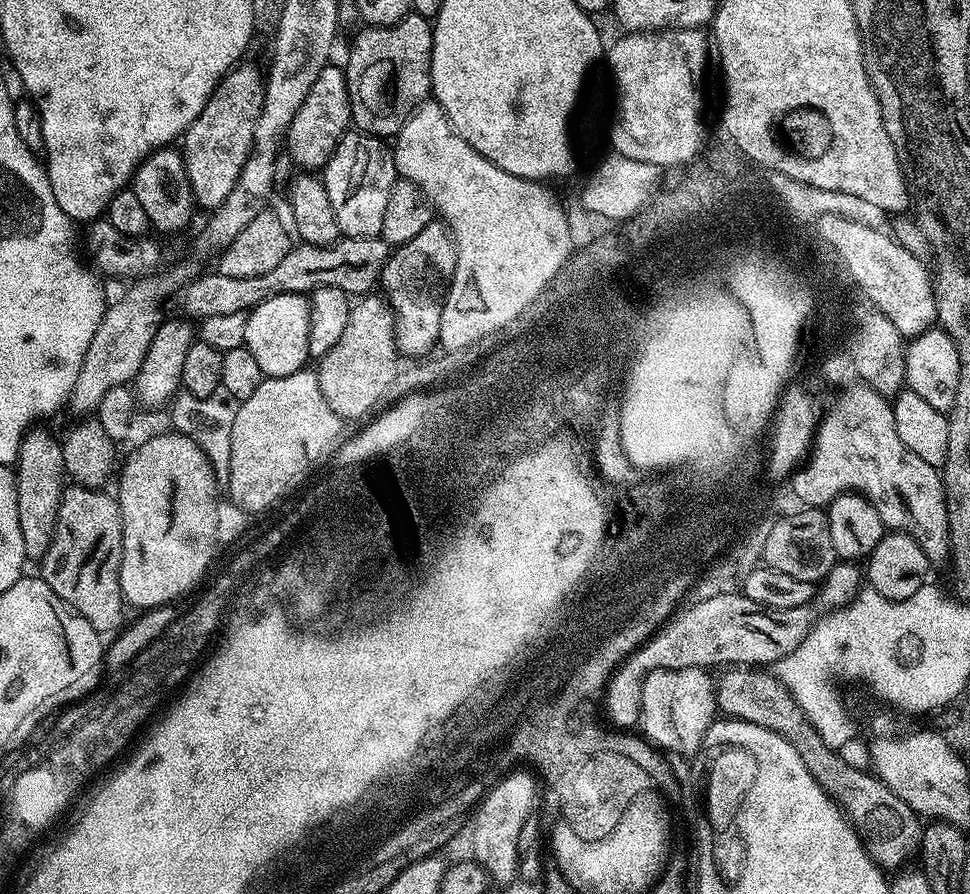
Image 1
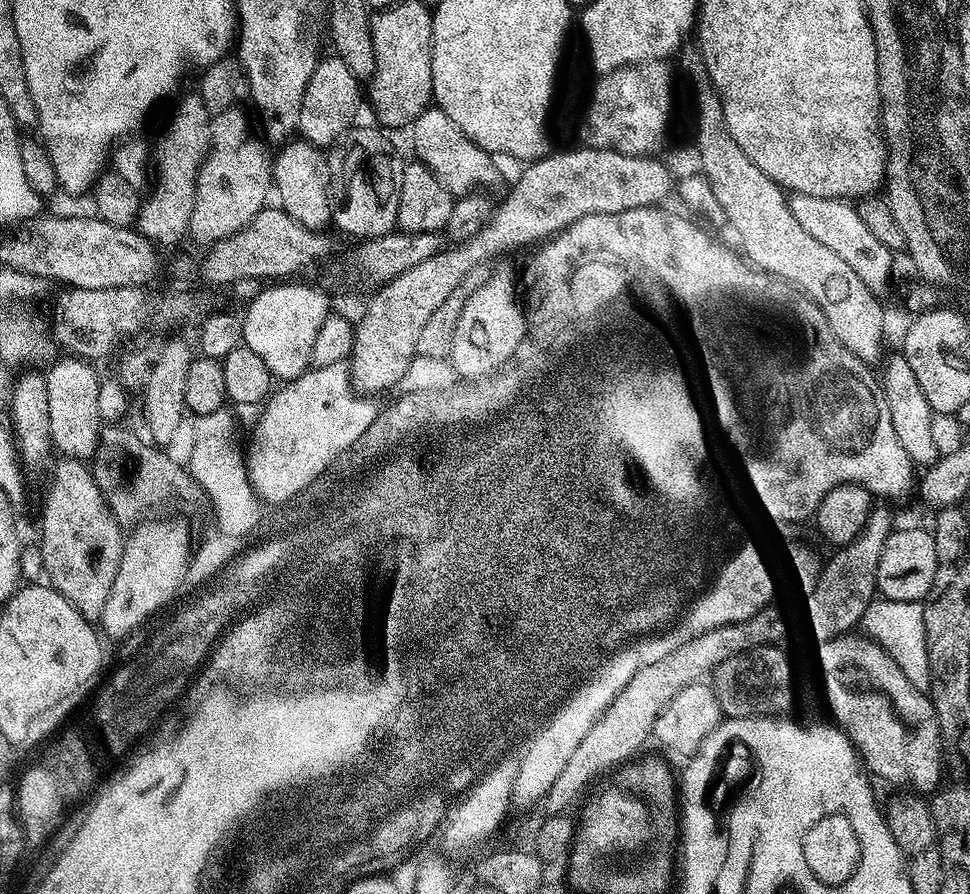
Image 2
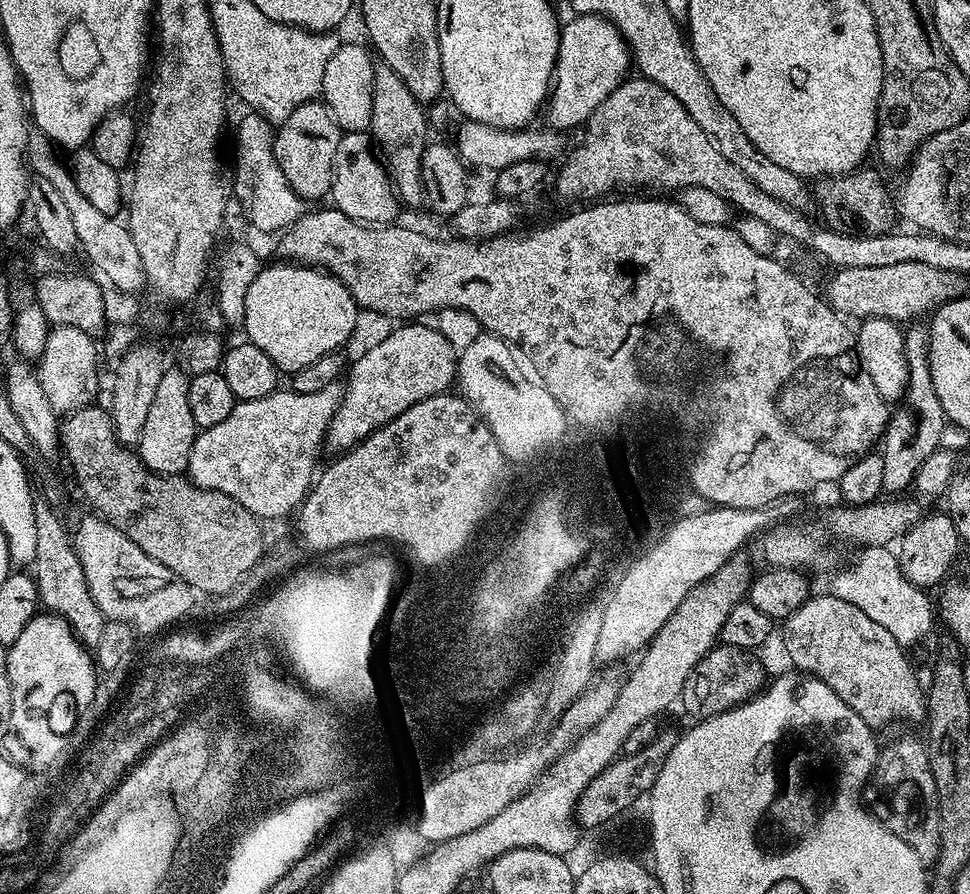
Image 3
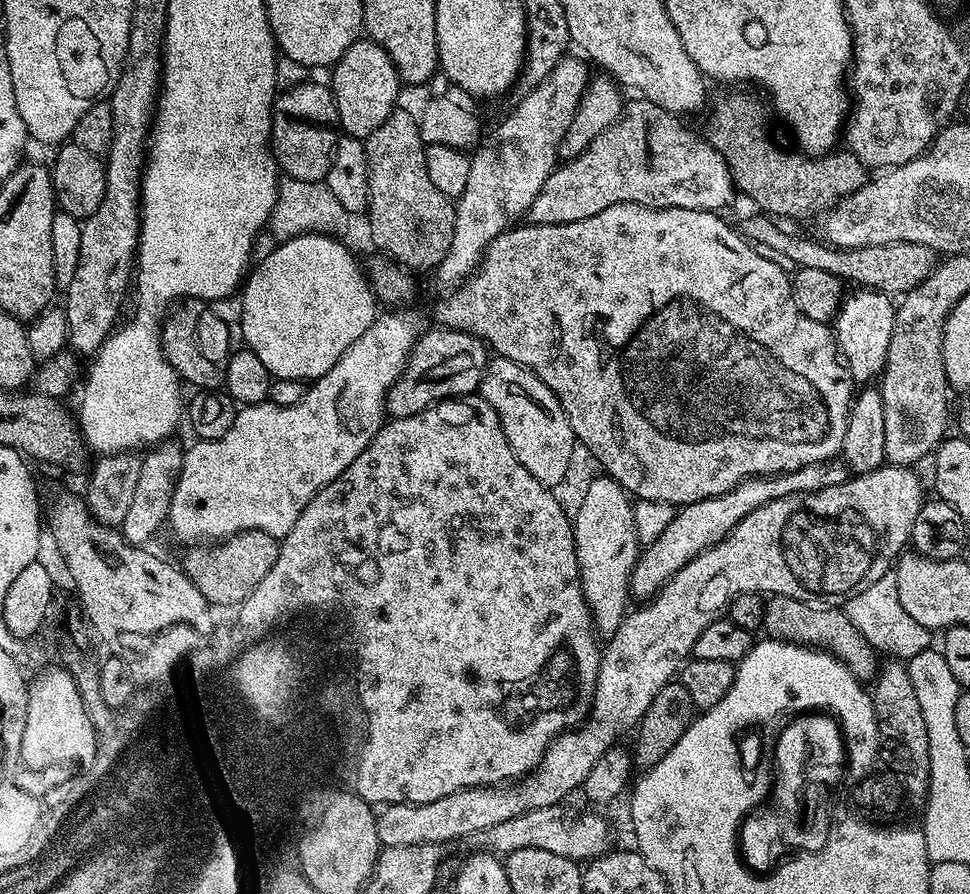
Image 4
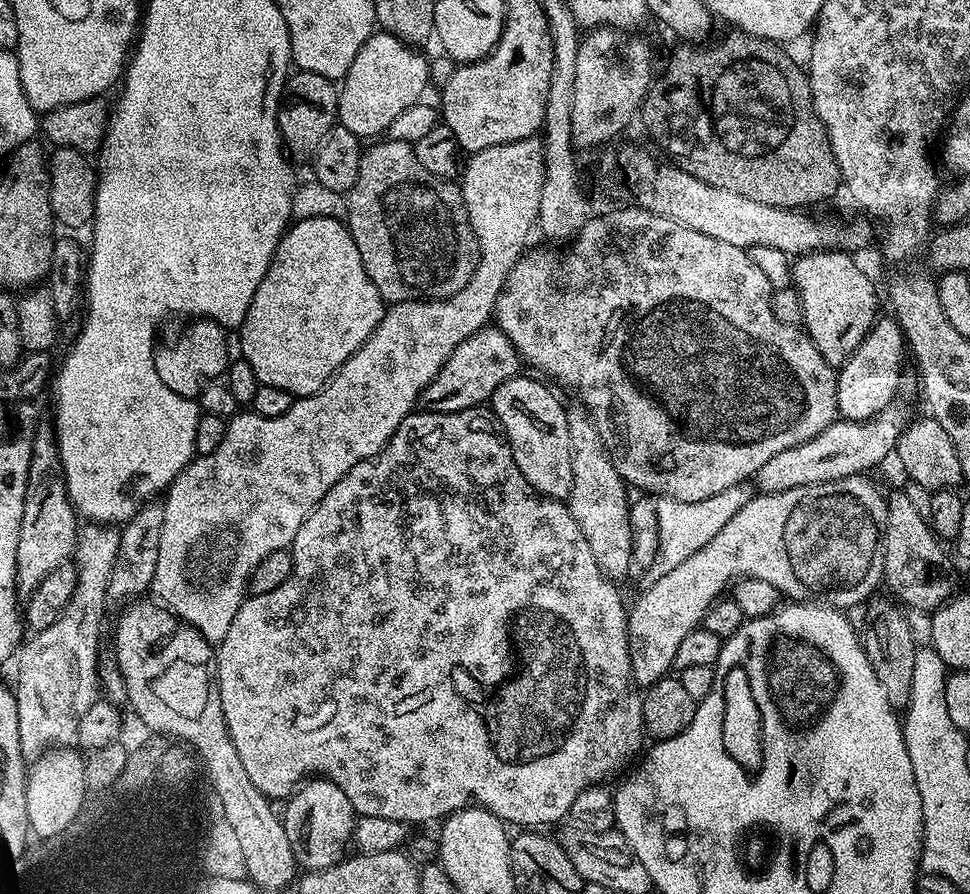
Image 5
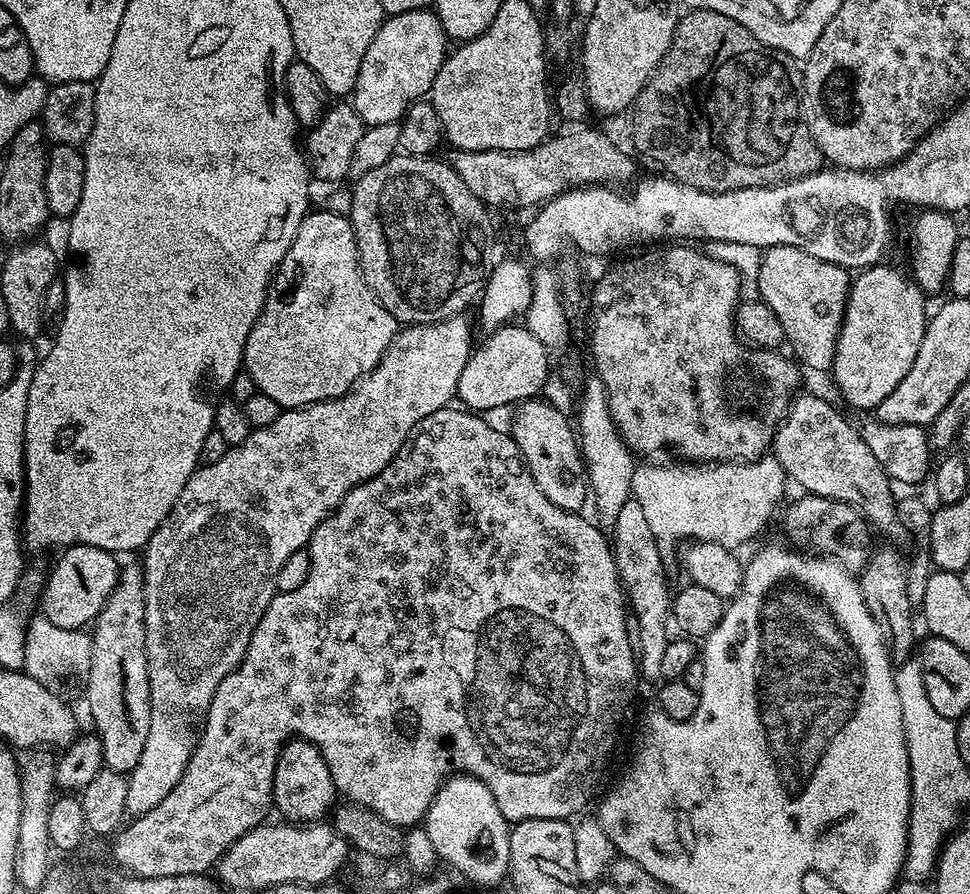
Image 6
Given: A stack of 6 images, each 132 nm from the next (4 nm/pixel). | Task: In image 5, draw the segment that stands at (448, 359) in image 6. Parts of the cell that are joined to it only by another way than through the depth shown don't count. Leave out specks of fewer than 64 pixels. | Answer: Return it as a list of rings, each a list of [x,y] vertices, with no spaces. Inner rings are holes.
[[[534,135],[498,146],[486,146],[486,150],[478,150],[467,157],[462,168],[463,176],[462,191],[466,202],[466,214],[470,218],[470,226],[478,238],[480,247],[480,261],[470,282],[466,282],[466,286],[462,290],[458,290],[458,294],[447,296],[445,300],[407,300],[401,304],[391,305],[378,322],[374,334],[370,334],[370,338],[366,338],[362,347],[318,391],[309,396],[293,399],[290,410],[286,410],[286,414],[282,414],[278,418],[262,418],[251,410],[237,411],[236,415],[228,420],[226,438],[222,438],[222,446],[218,446],[218,450],[214,450],[214,454],[196,456],[188,467],[178,473],[174,482],[168,485],[166,495],[162,500],[164,506],[162,539],[158,542],[158,566],[152,579],[151,591],[156,592],[155,599],[167,608],[177,620],[199,630],[210,642],[219,642],[222,638],[226,638],[226,630],[230,630],[230,622],[234,622],[234,614],[238,614],[238,610],[244,605],[245,599],[249,595],[250,577],[256,571],[256,567],[270,554],[283,552],[291,545],[294,534],[298,534],[298,526],[302,526],[302,522],[306,522],[306,518],[312,513],[314,506],[320,504],[320,500],[328,493],[330,486],[334,486],[334,482],[338,482],[338,478],[342,478],[342,474],[346,474],[351,468],[358,466],[358,462],[378,455],[388,445],[388,439],[392,437],[394,430],[398,430],[400,423],[407,416],[412,415],[421,392],[442,370],[446,358],[450,358],[450,354],[454,354],[456,347],[466,338],[470,338],[470,334],[485,327],[493,319],[496,303],[500,293],[504,290],[504,285],[508,282],[510,270],[514,270],[514,266],[524,255],[529,247],[528,235],[537,227],[538,202],[542,196],[542,182],[544,181],[544,141],[539,135]]]

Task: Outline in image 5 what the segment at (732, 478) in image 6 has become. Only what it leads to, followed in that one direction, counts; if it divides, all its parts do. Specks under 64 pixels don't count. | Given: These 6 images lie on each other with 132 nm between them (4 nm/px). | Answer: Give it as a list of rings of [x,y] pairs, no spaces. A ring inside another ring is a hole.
[[[743,485],[728,487],[721,494],[714,495],[713,498],[694,503],[659,497],[656,500],[658,554],[654,554],[654,562],[650,562],[650,566],[646,569],[647,583],[658,582],[658,578],[670,574],[674,566],[682,566],[686,558],[690,558],[692,554],[698,554],[698,550],[702,550],[702,546],[706,546],[722,530],[722,526],[726,526],[726,522],[730,522],[730,518],[734,518],[734,514],[747,504],[750,492],[746,489],[747,487]]]

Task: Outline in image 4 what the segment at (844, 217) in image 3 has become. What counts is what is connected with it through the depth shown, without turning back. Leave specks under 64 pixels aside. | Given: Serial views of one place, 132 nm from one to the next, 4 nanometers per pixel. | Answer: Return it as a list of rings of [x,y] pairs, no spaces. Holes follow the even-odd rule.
[[[748,90],[728,91],[732,92],[711,101],[706,139],[728,163],[732,183],[760,207],[757,209],[761,213],[772,218],[789,216],[792,220],[804,220],[807,216],[820,218],[839,200],[846,199],[865,184],[866,166],[854,153],[832,150],[827,154],[805,155],[791,147],[783,148],[772,141],[768,133],[768,116],[760,109],[759,102],[744,92]]]

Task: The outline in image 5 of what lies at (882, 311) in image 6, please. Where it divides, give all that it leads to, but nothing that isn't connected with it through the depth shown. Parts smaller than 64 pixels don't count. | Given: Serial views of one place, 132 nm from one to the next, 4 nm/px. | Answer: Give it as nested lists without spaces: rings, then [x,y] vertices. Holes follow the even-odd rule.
[[[895,318],[877,319],[872,329],[862,338],[858,350],[850,354],[845,364],[839,365],[836,373],[836,411],[845,420],[869,420],[877,416],[886,406],[890,406],[897,399],[896,391],[900,388],[900,371],[906,360],[906,341],[904,331]]]

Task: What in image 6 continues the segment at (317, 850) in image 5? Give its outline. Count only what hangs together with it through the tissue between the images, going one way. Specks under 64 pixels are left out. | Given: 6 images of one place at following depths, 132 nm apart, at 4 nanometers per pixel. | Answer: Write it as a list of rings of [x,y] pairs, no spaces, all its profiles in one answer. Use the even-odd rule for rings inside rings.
[[[297,738],[288,741],[280,752],[274,770],[272,803],[275,811],[280,811],[284,815],[281,817],[288,822],[320,822],[333,811],[337,800],[334,778],[322,758],[320,749],[315,748],[309,740]]]

